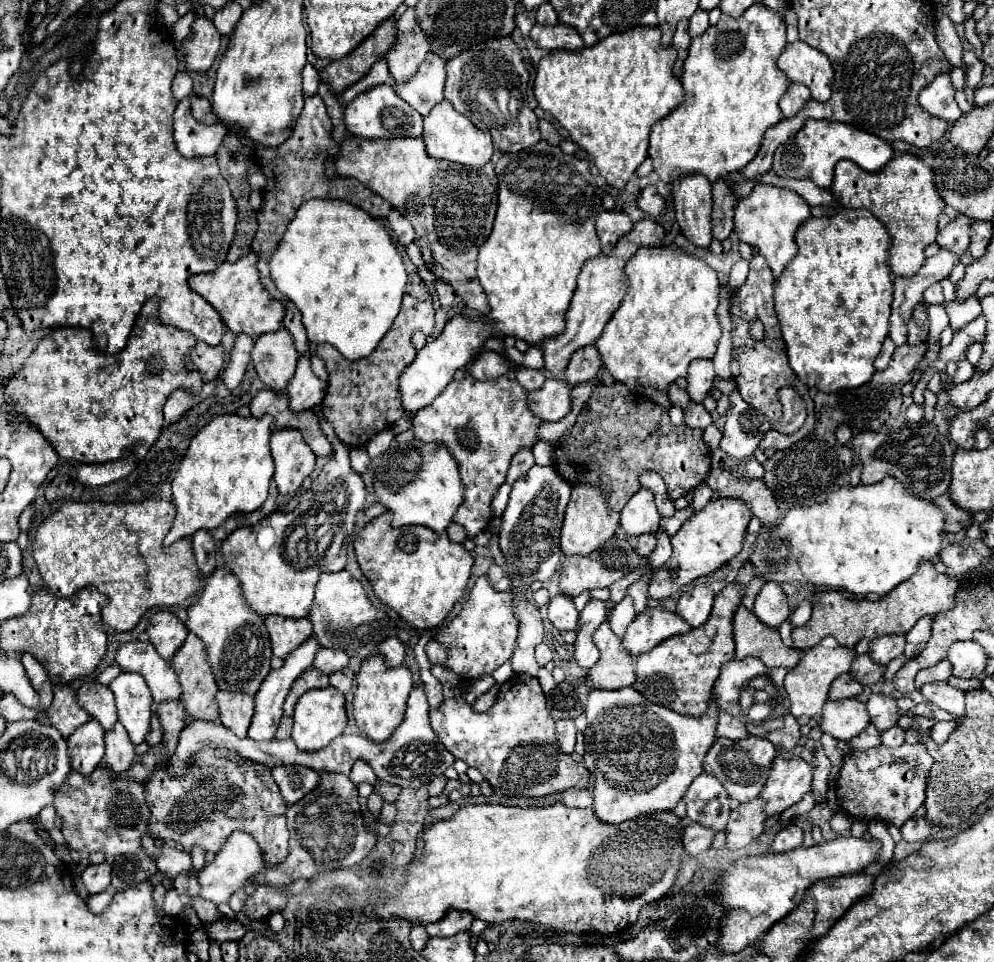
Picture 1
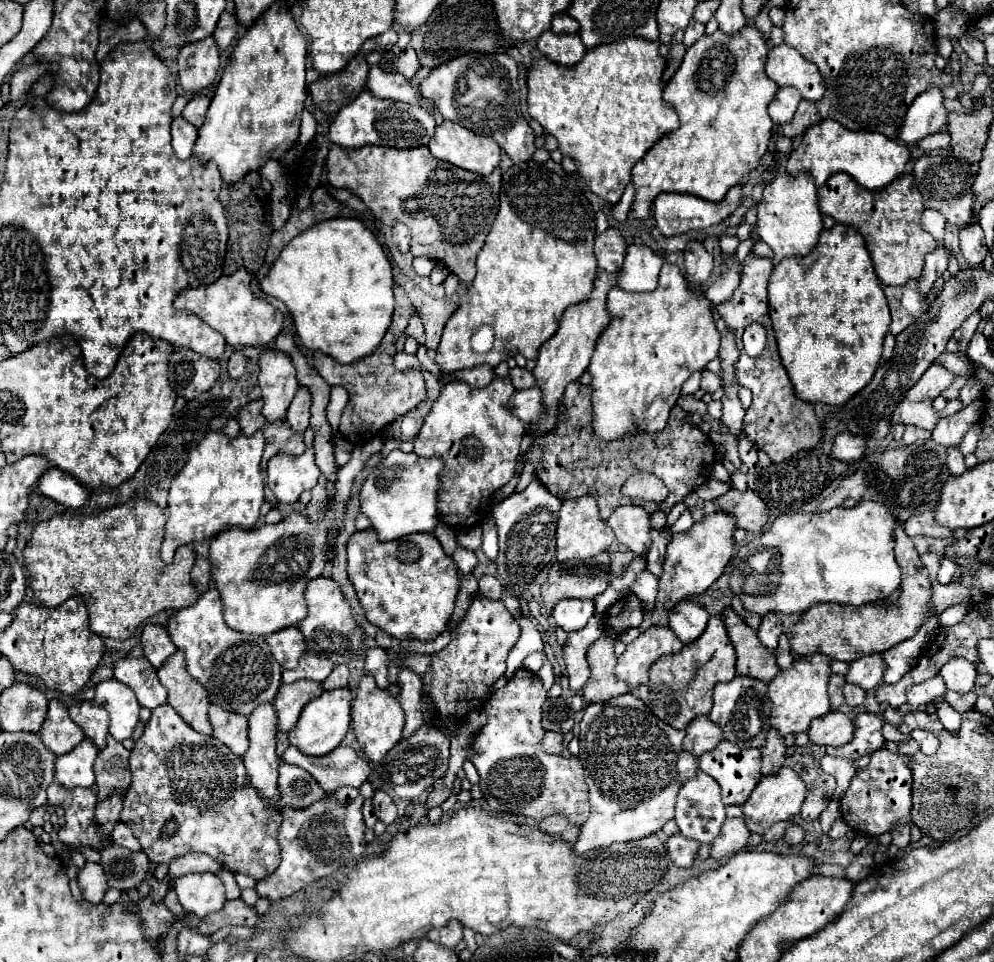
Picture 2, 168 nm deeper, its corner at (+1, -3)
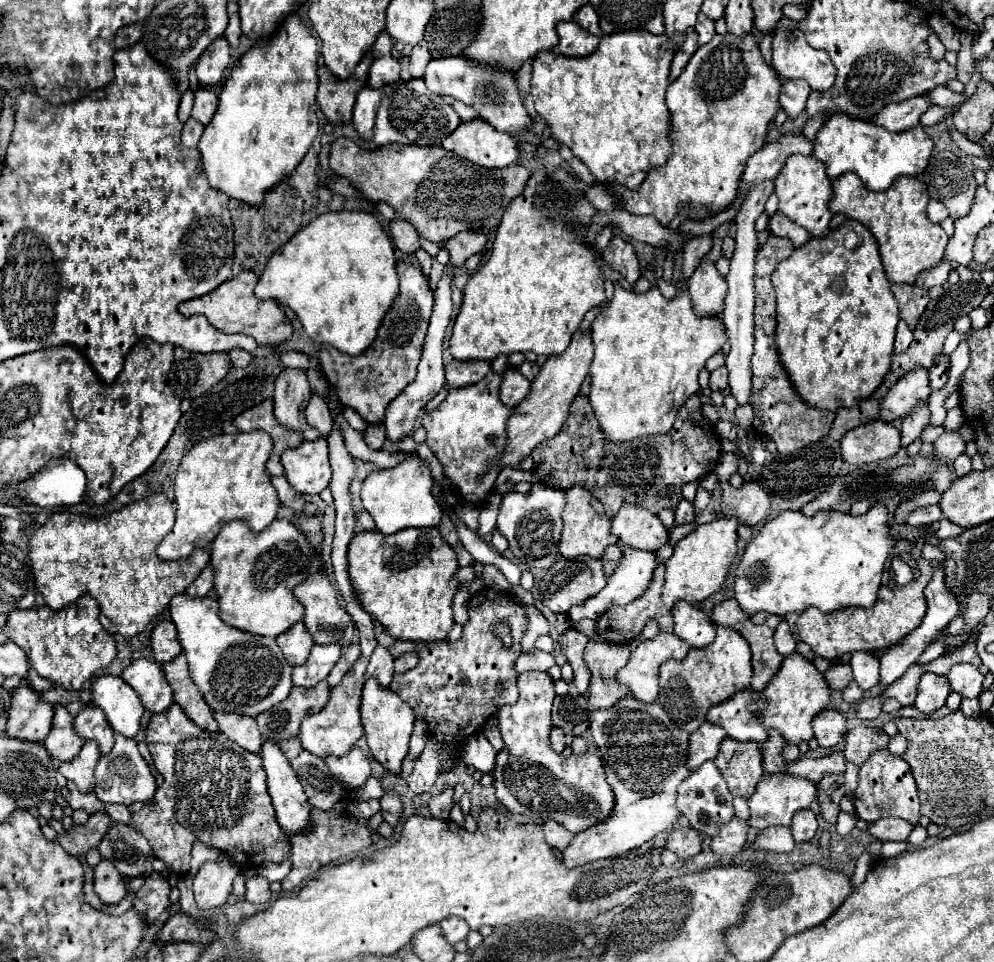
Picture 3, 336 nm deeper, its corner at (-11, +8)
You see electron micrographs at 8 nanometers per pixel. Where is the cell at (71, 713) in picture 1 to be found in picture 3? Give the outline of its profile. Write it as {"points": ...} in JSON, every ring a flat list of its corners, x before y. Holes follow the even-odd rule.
{"points":[[62,705,54,707,52,729,44,741,44,747,48,749,48,755,56,761,72,761,84,745,84,741,80,741,80,737,76,737,74,729,72,729,72,721,74,721,74,717]]}

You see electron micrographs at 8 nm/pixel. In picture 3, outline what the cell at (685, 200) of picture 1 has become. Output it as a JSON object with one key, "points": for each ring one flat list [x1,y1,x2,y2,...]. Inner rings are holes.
{"points":[[704,259,694,275,688,279,688,293,694,305,694,313,698,317,722,317,724,297,726,297,726,281,720,277,716,265]]}

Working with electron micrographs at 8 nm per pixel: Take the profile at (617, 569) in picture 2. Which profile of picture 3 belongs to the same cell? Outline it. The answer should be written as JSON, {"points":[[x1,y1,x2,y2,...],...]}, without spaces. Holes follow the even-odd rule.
{"points":[[610,545,610,547,606,549,602,561,604,561,604,573,608,573,608,569,614,571,616,565,618,565,618,561,620,561,620,547,618,547,618,545]]}

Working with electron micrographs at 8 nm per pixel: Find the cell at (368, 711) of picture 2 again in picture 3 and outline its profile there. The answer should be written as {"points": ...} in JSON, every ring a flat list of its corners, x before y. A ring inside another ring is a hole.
{"points":[[366,679,362,687,362,701,360,701,360,717,364,727,366,743,372,751,372,757,390,773,398,775,402,773,402,759,408,753,408,741,414,727,414,713,410,705,404,705,404,701,390,689,384,689,376,683,376,679]]}

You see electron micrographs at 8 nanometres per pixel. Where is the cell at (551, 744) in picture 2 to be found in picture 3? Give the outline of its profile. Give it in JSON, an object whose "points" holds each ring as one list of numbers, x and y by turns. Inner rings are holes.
{"points":[[554,727,554,729,552,729,552,733,550,733,550,745,552,745,552,749,554,749,556,753,562,753,562,751,566,749,562,729,558,729,558,727]]}

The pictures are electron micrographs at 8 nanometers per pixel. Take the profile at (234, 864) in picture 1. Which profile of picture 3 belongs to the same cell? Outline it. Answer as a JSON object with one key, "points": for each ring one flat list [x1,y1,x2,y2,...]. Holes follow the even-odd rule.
{"points":[[230,859,202,863,194,877,194,899,198,909,222,907,232,893,232,881,238,871,238,865]]}

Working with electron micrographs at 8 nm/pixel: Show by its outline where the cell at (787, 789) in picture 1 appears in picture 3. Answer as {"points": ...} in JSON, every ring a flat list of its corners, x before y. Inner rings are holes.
{"points":[[784,773,764,775,762,781,756,785,756,793,748,799,748,807,750,807,748,825,760,831,772,825,790,825,792,815,800,809,808,809,814,799,816,799,816,787,802,777,792,777]]}

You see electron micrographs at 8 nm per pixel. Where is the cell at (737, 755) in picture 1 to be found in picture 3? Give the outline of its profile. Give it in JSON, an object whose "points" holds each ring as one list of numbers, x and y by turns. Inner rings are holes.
{"points":[[726,737,720,745,720,751,714,763,720,769,724,781,728,783,728,789,732,795,750,797,764,773,762,753,758,749,758,743,754,741,740,743]]}

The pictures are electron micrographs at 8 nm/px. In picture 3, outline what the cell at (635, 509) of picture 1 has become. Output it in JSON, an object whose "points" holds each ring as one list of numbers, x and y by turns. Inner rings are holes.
{"points":[[622,505,618,515,612,519,610,533,616,535,626,547,658,551,668,543,668,531,662,521,636,505]]}

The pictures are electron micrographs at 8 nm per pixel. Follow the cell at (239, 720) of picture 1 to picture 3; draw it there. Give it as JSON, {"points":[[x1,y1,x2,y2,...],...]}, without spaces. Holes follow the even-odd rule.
{"points":[[218,713,214,719,218,723,218,729,228,739,236,741,240,747,244,747,250,753,260,753,262,735,252,717,242,717,236,713]]}

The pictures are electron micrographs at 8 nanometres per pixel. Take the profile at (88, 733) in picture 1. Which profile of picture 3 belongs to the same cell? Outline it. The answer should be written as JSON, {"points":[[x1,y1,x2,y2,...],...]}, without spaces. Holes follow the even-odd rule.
{"points":[[86,741,82,751,76,755,76,759,60,763,60,773,68,779,74,781,80,793,92,793,94,789,94,767,96,761,100,759,96,741]]}

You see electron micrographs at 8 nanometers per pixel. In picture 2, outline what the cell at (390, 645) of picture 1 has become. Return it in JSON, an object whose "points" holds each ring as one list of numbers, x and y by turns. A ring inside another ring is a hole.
{"points":[[378,646,366,650,366,666,364,668,366,668,366,672,374,674,376,684,380,688,390,686,390,682,388,682,388,662,390,662,390,658,388,658,386,650,382,650]]}

